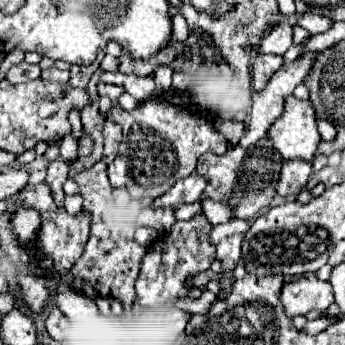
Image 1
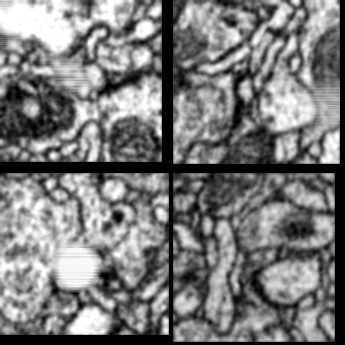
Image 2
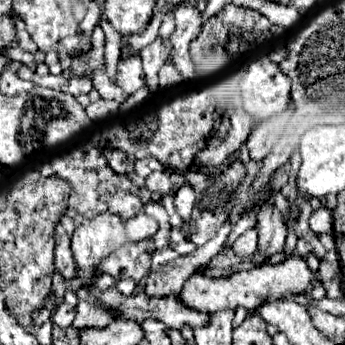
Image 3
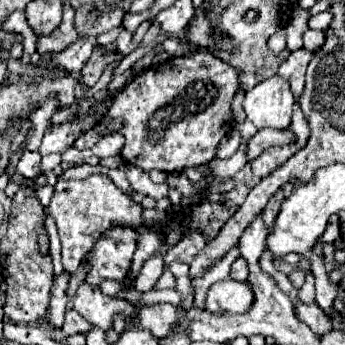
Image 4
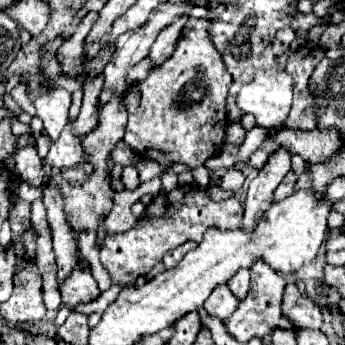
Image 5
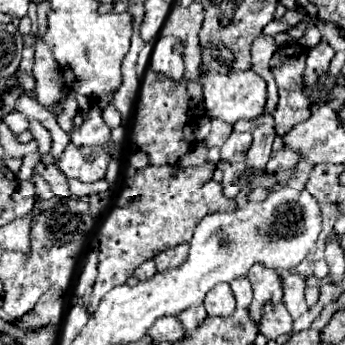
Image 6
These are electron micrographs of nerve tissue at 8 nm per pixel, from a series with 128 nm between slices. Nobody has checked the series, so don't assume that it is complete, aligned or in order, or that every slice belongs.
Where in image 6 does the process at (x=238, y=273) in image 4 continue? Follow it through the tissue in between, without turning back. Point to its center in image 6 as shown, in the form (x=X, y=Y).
(x=243, y=289)

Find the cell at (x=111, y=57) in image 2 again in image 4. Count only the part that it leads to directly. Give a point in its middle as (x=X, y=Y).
(x=95, y=68)

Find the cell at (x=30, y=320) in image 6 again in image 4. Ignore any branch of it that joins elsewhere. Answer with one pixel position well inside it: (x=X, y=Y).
(x=29, y=276)

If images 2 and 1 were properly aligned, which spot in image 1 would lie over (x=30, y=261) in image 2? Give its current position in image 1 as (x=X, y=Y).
(x=40, y=261)

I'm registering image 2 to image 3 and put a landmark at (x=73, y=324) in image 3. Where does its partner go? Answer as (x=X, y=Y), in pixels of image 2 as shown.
(x=81, y=311)

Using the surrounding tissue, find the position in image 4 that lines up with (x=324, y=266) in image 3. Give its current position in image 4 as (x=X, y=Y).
(x=330, y=276)

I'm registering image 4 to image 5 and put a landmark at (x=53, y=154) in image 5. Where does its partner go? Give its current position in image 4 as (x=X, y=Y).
(x=53, y=154)

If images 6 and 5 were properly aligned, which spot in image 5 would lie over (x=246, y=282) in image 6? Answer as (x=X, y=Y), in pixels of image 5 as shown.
(x=244, y=285)

